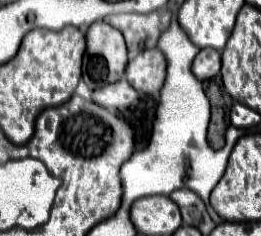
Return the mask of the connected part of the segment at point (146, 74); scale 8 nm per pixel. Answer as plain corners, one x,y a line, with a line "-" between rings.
158,47
144,49
126,67
126,79
140,93
156,93
166,79
166,59

